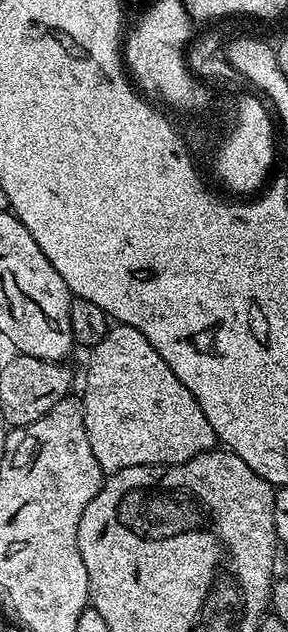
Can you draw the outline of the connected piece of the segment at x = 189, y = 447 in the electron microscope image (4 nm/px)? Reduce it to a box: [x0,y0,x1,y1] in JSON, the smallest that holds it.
[80,323,219,474]

